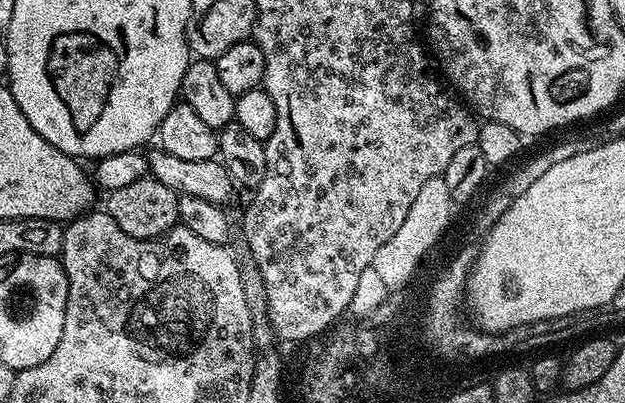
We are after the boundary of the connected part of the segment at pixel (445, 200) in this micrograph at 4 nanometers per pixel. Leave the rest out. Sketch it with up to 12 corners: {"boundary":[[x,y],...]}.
{"boundary":[[429,177],[373,257],[388,289],[406,288],[457,204]]}

